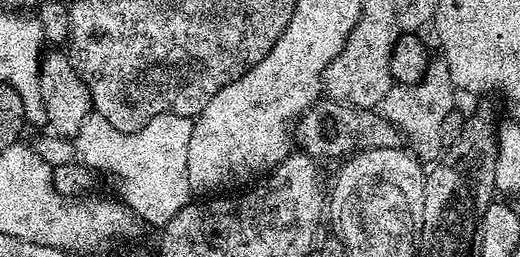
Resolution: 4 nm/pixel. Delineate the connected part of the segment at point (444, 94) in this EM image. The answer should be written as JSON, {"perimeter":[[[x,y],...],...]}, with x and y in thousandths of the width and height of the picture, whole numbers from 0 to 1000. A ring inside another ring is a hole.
{"perimeter":[[[852,233],[825,237],[823,272],[810,319],[787,335],[758,327],[733,389],[727,428],[750,482],[758,482],[802,619],[837,623],[850,595],[850,467],[858,436],[879,409],[879,354],[865,311],[865,280]]]}

